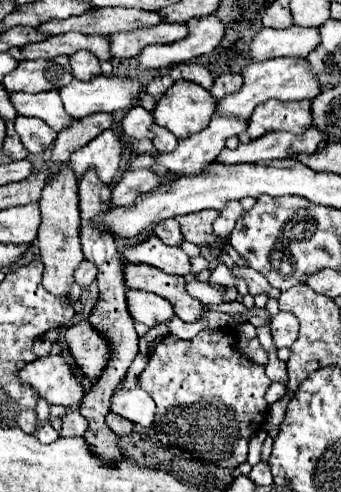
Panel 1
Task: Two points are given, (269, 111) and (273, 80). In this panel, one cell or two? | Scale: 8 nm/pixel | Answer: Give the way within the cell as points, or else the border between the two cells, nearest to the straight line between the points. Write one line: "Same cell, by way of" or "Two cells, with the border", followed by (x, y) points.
Two cells, with the border (249, 119), (254, 110), (269, 99), (312, 101)

